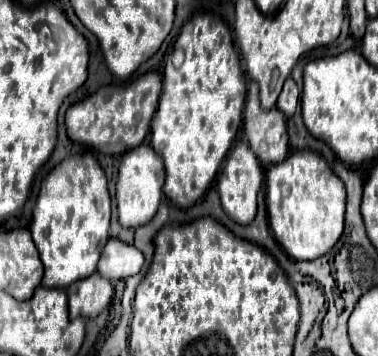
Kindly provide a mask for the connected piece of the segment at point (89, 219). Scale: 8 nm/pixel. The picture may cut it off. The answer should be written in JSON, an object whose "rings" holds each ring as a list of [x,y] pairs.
{"rings":[[[93,152],[67,156],[41,182],[31,234],[45,264],[43,288],[67,288],[95,272],[101,248],[109,240],[111,198],[105,172]]]}

